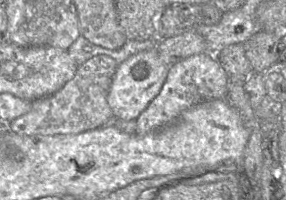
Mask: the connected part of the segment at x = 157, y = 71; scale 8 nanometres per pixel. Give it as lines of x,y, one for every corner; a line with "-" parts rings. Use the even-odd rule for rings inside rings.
157,49
139,52
118,64
107,96
114,118
136,120
161,91
169,68
170,66
160,59

